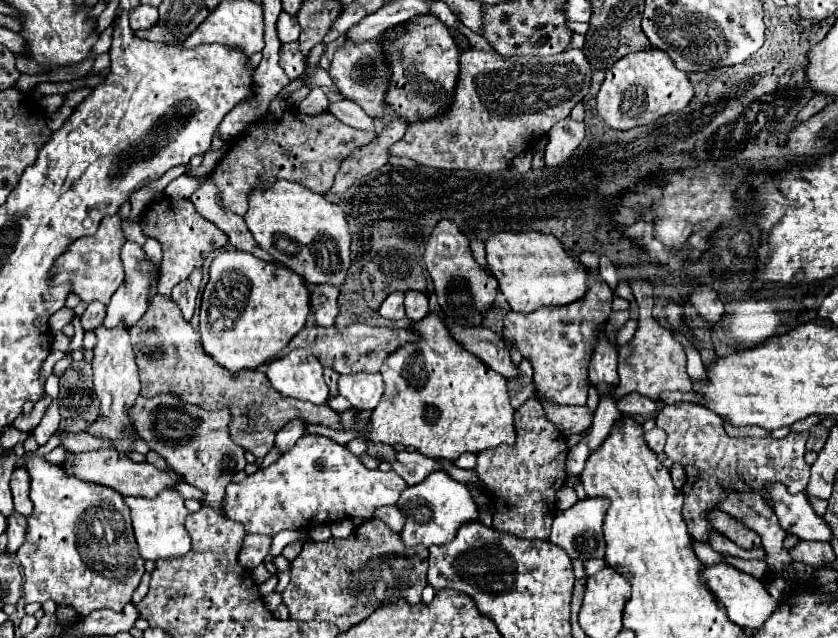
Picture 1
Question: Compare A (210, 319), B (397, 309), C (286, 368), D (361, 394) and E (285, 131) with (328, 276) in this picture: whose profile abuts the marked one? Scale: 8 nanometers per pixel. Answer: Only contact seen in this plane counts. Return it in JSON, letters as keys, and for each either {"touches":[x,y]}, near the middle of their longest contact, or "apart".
{"A":{"touches":[298,274]},"B":"apart","C":"apart","D":"apart","E":{"touches":[274,183]}}

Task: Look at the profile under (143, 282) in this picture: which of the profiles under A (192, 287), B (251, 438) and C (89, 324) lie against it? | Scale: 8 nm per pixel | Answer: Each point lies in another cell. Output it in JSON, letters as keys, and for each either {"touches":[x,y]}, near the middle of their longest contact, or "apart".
{"A":"apart","B":{"touches":[139,318]},"C":{"touches":[105,314]}}

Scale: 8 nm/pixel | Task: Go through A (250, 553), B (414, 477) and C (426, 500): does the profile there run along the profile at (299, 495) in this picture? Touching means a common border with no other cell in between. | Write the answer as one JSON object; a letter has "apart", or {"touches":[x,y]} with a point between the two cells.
{"A":{"touches":[260,533]},"B":{"touches":[400,476]},"C":{"touches":[401,494]}}

